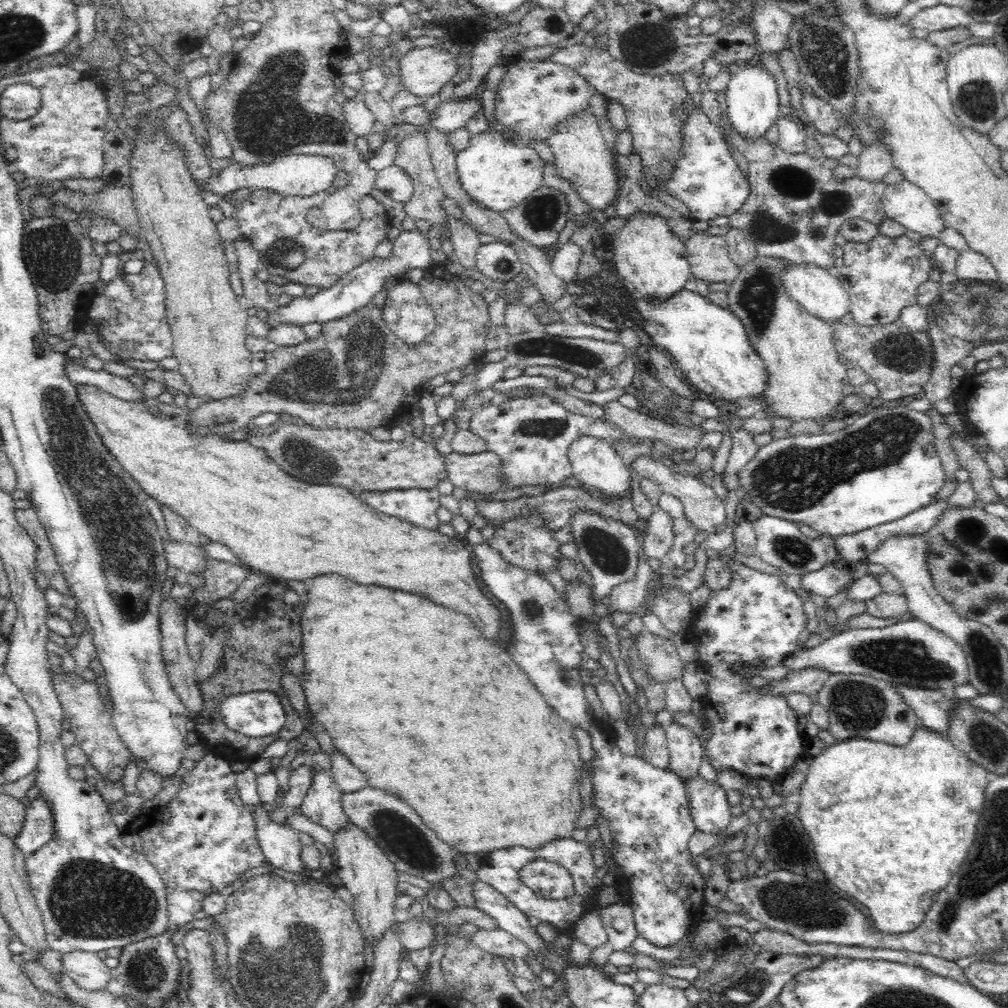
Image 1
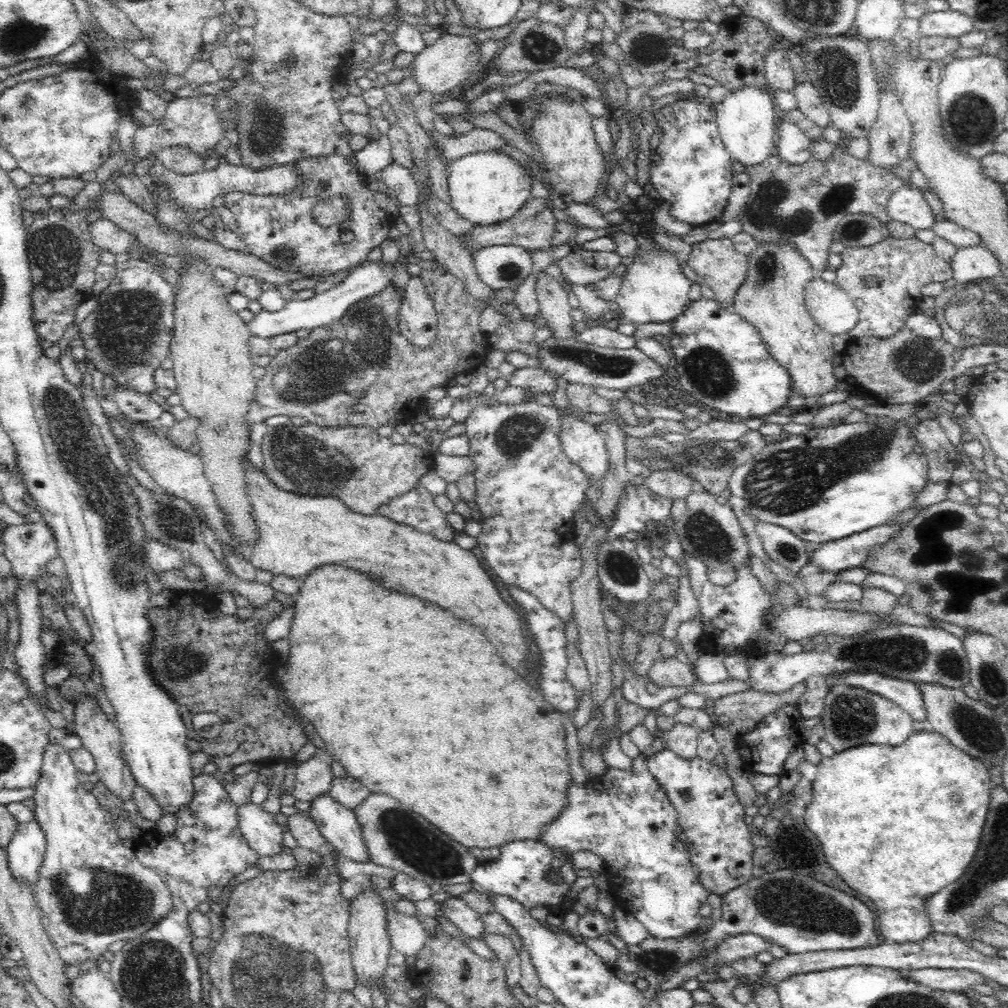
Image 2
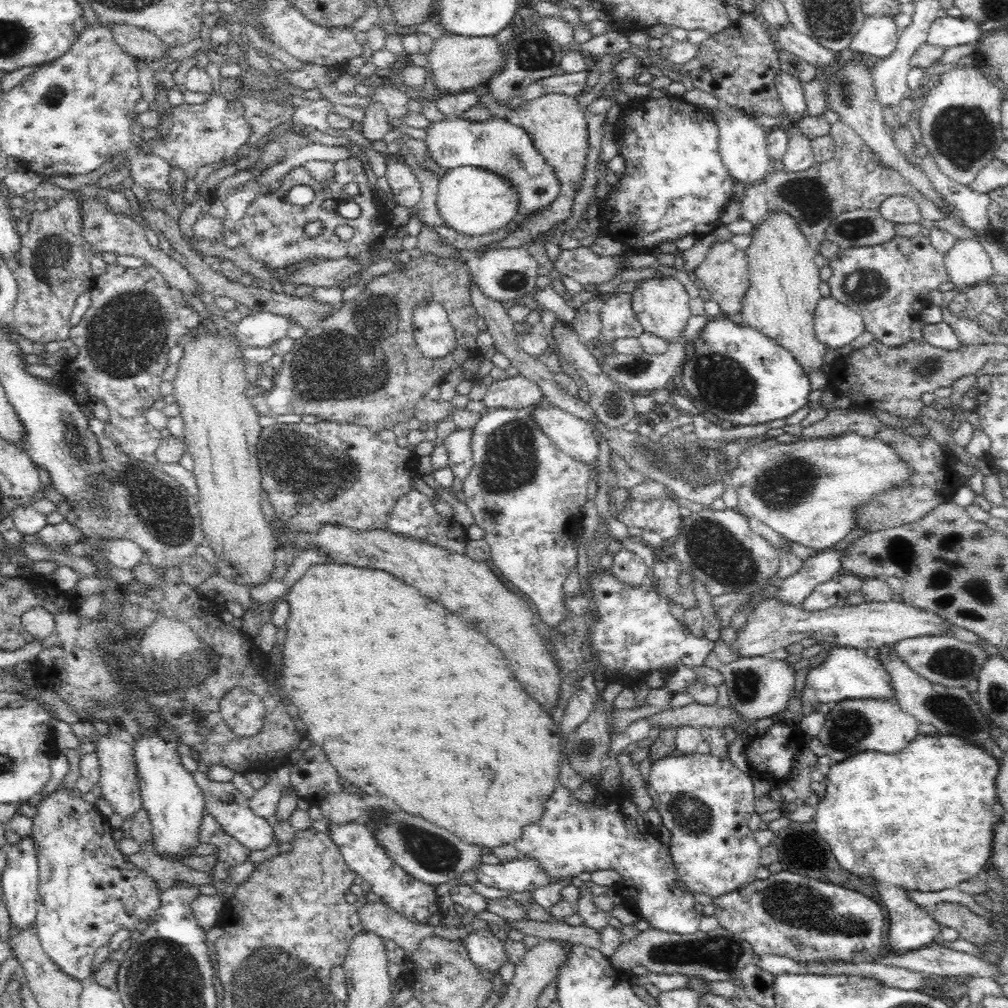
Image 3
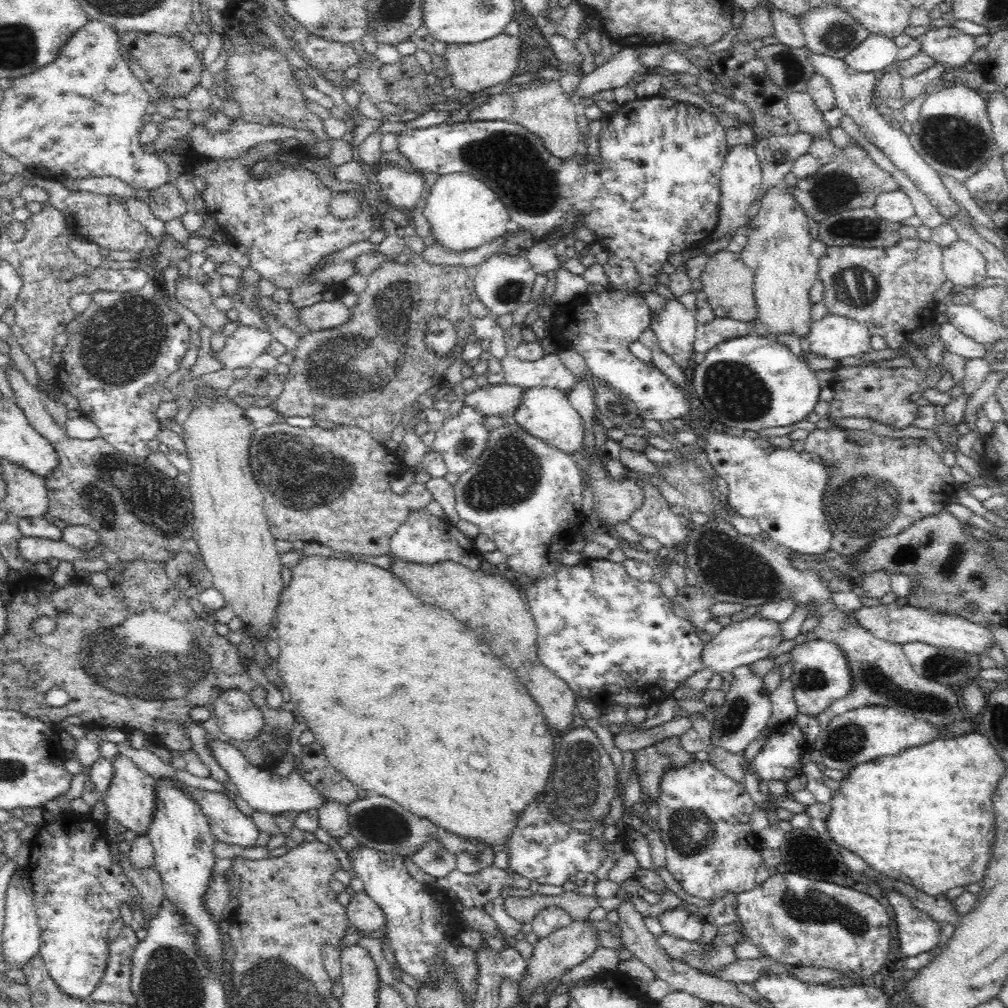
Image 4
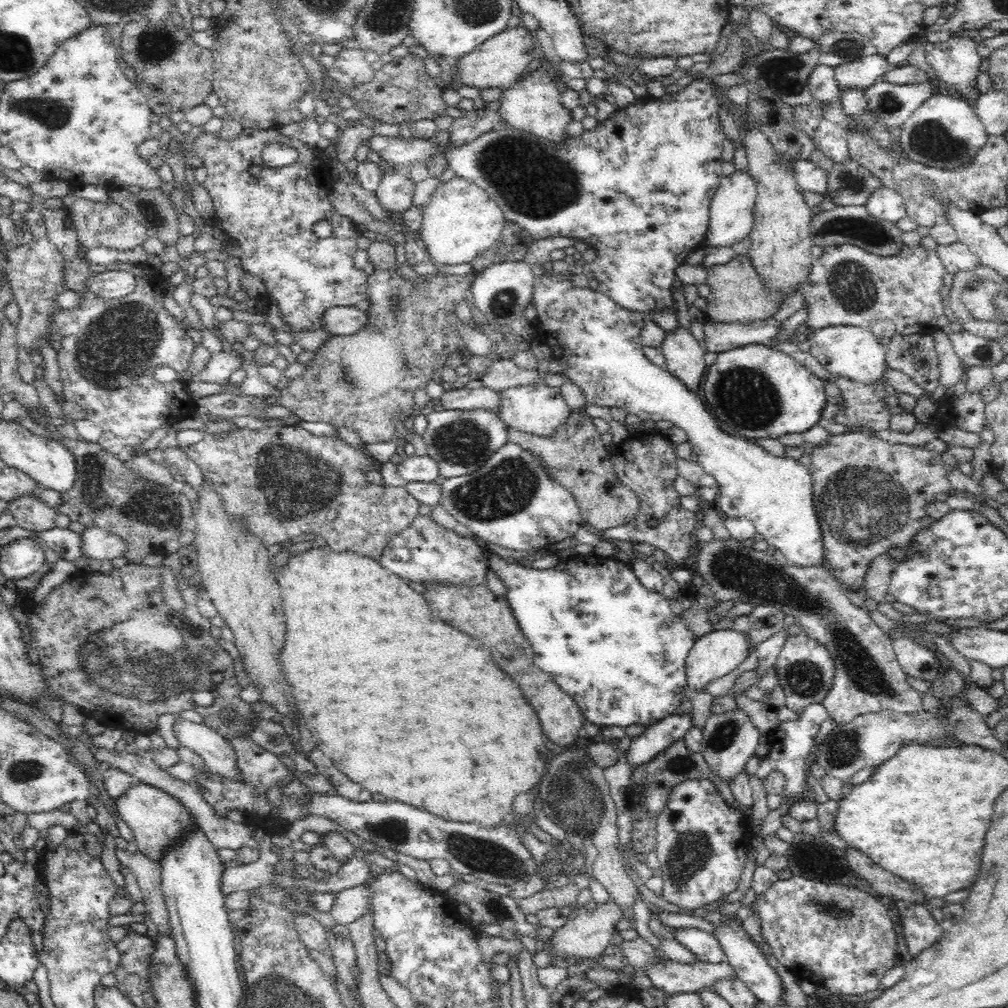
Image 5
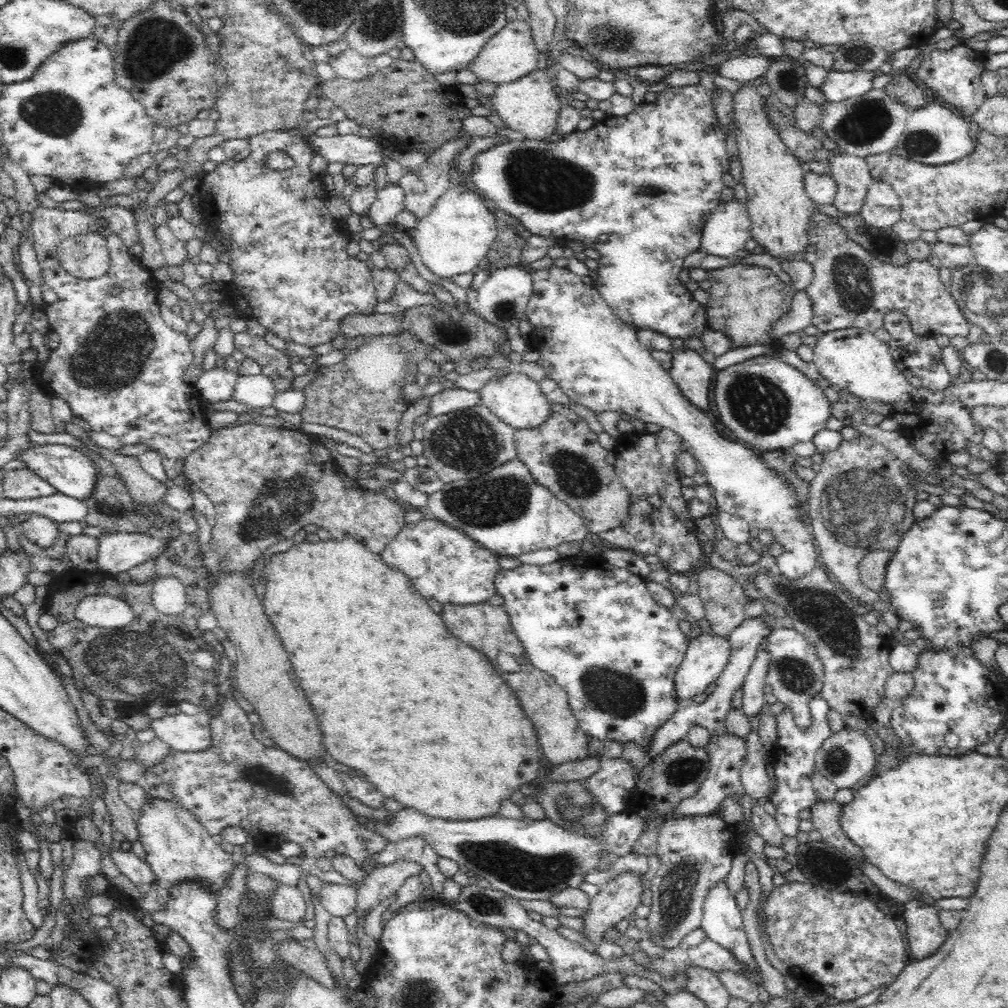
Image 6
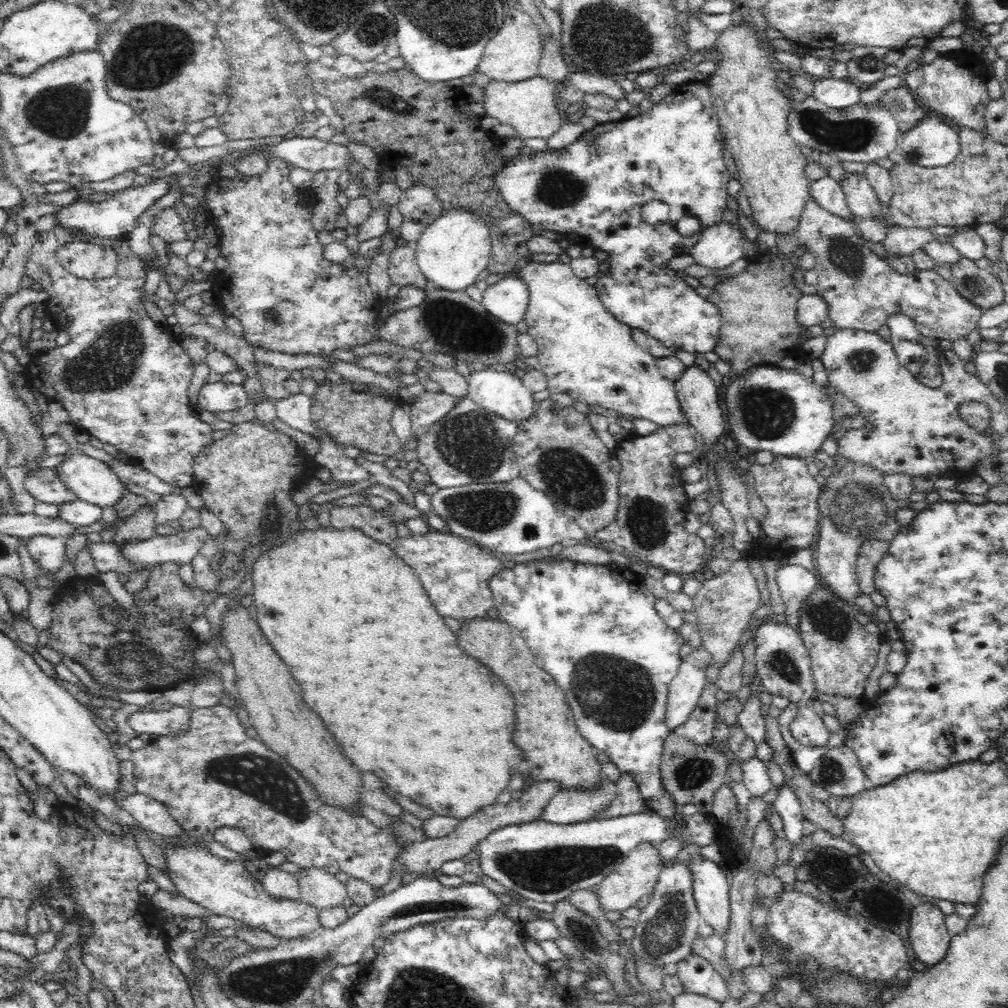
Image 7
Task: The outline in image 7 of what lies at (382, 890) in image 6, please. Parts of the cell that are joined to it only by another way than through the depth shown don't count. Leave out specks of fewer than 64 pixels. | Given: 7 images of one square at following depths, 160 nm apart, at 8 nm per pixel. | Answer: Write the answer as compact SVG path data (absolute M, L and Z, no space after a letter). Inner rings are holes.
M556 780L528 783L523 789L523 796L520 799L512 799L508 804L495 803L472 814L472 816L468 816L468 818L463 819L462 822L456 826L456 830L449 835L433 839L424 839L423 841L415 842L404 847L399 854L399 862L401 862L403 868L405 868L405 878L419 876L424 872L430 872L430 870L439 870L443 862L452 859L461 859L464 855L472 852L478 842L486 838L488 834L494 832L494 830L500 830L500 828L512 826L512 824L535 821L536 818L543 814L548 802L558 794L558 792L561 792L561 785Z

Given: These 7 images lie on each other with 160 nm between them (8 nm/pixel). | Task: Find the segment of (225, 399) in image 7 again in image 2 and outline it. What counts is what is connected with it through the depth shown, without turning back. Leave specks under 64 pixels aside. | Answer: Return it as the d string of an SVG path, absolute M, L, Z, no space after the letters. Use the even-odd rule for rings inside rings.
M382 260L378 263L362 263L352 269L352 272L340 284L331 285L329 290L322 292L322 294L316 294L312 298L308 298L308 300L300 300L296 297L289 298L286 305L279 312L262 310L247 323L248 328L253 336L271 340L282 334L296 333L302 329L312 330L333 324L332 322L344 317L351 305L382 293L382 290L393 282L389 273L394 272L394 270L396 270L395 264L388 264L387 266Z

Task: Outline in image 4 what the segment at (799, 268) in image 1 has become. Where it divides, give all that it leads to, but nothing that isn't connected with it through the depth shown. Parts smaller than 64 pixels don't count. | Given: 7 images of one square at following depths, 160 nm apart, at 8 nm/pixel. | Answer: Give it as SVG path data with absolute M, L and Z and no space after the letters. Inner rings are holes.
M826 314L811 325L806 340L812 353L839 362L841 358L857 358L872 352L871 338L868 329L856 320Z

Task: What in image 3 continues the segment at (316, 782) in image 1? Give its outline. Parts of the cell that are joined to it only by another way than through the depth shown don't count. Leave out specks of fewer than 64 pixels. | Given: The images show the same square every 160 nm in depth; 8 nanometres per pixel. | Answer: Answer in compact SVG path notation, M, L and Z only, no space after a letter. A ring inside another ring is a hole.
M356 821L342 824L342 826L333 826L333 824L328 824L328 826L330 827L329 837L334 841L334 844L339 846L348 868L368 883L372 887L372 892L378 897L382 897L382 901L390 908L400 915L408 917L410 921L422 924L426 924L428 918L433 914L442 914L437 905L435 888L416 880L402 867L394 864L384 848L375 839L375 835L364 824Z

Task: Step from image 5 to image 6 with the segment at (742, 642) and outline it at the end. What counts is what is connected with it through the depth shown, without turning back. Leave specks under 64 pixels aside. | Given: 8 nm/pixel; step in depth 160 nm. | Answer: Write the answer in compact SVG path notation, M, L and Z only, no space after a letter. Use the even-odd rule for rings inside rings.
M704 632L698 634L690 640L683 661L678 667L674 676L674 685L676 685L676 697L678 697L678 708L685 707L692 703L696 694L702 694L708 684L712 684L724 670L724 666L730 660L730 641L727 637L712 635Z

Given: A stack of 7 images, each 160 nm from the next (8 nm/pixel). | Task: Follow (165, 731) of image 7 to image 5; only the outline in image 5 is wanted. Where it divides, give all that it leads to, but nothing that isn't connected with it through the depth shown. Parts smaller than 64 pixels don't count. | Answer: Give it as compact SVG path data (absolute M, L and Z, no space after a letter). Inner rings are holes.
M181 717L175 720L173 729L180 745L202 757L210 773L232 781L241 780L236 752L217 731L204 722L198 724Z

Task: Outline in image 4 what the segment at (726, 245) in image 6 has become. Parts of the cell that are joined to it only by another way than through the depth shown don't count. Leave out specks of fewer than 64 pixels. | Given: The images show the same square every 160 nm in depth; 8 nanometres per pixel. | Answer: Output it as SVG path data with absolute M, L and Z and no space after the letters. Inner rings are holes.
M739 144L727 150L720 174L720 212L713 230L712 238L719 238L727 232L736 232L738 228L747 228L747 210L761 188L762 165L753 144Z

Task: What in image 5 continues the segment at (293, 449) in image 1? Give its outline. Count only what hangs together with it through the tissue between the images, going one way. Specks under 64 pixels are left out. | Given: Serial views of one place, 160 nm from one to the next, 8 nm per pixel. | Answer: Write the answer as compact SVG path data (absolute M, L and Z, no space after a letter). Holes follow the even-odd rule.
M299 424L284 425L284 426L269 426L262 427L260 429L243 429L234 428L232 432L226 432L222 436L215 436L215 434L206 434L205 437L196 444L190 444L185 448L186 455L190 459L194 460L194 463L200 467L202 476L208 482L212 483L214 491L220 495L220 499L224 501L224 509L228 511L228 515L232 515L232 519L236 521L246 521L248 525L248 531L254 534L254 537L262 540L262 543L268 548L272 545L286 545L290 539L301 536L301 534L316 534L316 536L322 536L326 540L327 548L334 552L355 552L358 556L366 556L374 560L379 560L382 556L382 552L386 549L389 540L396 536L399 532L402 532L412 521L418 516L418 507L420 501L417 498L412 497L408 489L403 486L388 485L376 485L372 484L366 477L368 470L373 470L374 461L370 459L370 456L366 456L364 449L354 448L340 439L338 435L328 436L314 436L309 430L302 428Z

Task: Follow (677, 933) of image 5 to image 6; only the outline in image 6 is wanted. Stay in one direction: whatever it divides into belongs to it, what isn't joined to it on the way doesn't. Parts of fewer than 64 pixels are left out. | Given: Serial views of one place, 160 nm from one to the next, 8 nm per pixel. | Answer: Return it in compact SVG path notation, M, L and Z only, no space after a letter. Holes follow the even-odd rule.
M704 937L697 946L689 947L687 953L689 954L689 962L700 968L712 972L734 971L747 978L747 972L743 970L736 957L728 949L716 944L708 937Z

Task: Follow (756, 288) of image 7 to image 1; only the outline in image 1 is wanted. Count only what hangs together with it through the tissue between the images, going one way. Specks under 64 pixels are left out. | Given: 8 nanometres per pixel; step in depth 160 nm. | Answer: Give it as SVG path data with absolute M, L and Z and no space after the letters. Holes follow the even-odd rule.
M695 232L685 241L686 257L692 276L708 283L733 284L741 268L729 257L728 243L724 236Z

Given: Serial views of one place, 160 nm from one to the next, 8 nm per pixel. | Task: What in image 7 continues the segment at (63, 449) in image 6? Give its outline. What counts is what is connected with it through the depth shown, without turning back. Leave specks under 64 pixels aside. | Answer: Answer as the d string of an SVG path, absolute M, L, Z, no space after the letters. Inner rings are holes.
M67 452L64 461L53 469L56 471L58 478L66 485L66 488L74 492L78 499L102 508L104 506L113 506L126 493L124 483L119 476L114 474L108 464L84 453Z

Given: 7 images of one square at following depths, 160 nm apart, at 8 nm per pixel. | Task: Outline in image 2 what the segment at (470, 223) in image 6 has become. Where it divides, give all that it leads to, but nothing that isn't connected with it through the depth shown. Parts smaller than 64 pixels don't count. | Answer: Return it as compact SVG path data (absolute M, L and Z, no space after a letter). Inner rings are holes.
M497 150L468 153L449 166L449 204L474 226L490 226L512 218L531 198L532 175L514 158Z

